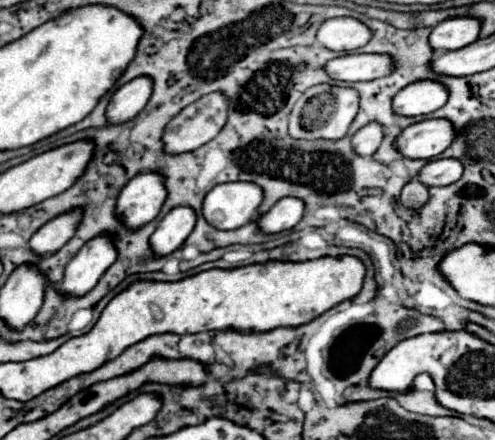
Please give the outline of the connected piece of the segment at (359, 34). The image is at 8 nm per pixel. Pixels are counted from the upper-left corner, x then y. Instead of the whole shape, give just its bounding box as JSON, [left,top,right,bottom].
[316,18,372,52]

